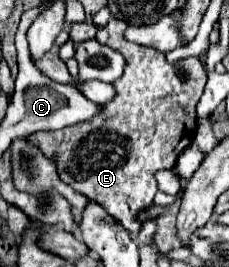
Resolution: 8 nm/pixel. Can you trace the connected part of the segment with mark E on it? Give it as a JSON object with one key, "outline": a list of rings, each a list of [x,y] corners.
{"outline":[[[111,19],[97,35],[99,43],[117,49],[127,59],[123,77],[113,83],[117,95],[103,105],[103,115],[59,131],[37,131],[27,135],[25,141],[45,157],[55,153],[63,183],[89,199],[99,199],[115,221],[137,233],[141,229],[139,215],[153,203],[157,193],[155,171],[169,169],[177,159],[177,147],[185,149],[191,143],[195,105],[203,95],[207,73],[201,57],[169,63],[165,53],[155,47],[127,41],[127,27],[121,19]]]}

